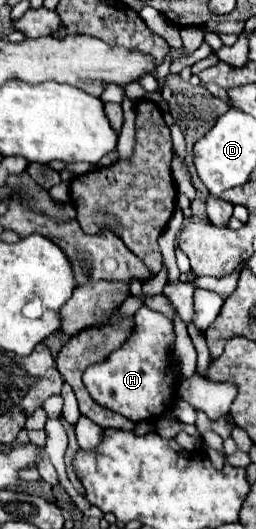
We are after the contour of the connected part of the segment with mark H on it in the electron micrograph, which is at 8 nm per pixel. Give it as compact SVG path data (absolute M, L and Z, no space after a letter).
M142 306L134 314L134 322L132 336L128 336L128 340L104 362L88 366L82 382L100 406L118 412L132 422L142 422L158 418L166 410L170 396L176 394L178 378L172 364L172 346L176 342L176 334L170 318L166 318L162 312L150 310L148 306Z

